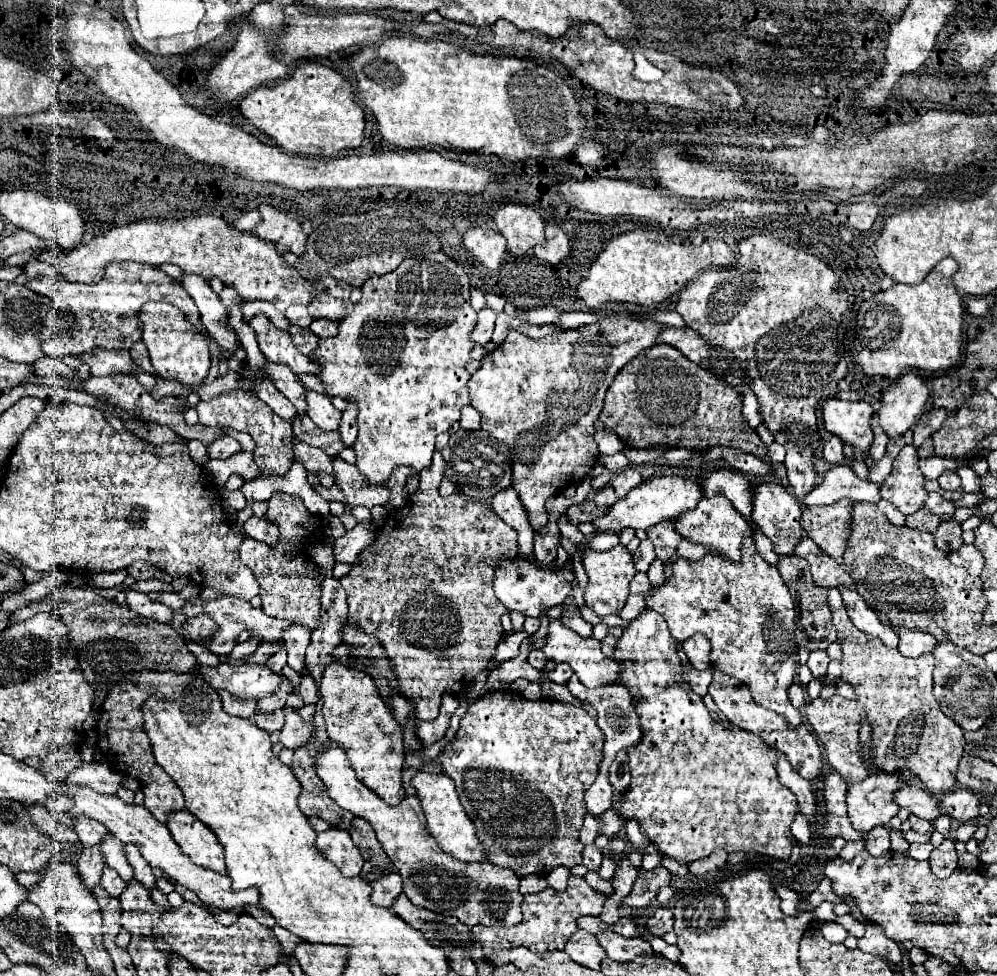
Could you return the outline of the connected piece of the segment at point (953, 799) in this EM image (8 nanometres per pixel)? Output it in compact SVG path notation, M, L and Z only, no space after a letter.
M955 789L947 795L943 795L943 811L951 817L957 819L959 823L967 823L971 819L975 819L979 815L979 797L975 797L975 793L971 793L969 789Z

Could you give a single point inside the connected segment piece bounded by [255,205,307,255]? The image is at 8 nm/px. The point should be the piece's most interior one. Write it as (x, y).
(277, 227)

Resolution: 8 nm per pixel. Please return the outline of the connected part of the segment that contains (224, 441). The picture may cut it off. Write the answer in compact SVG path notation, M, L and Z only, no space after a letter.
M229 435L217 439L217 441L213 441L213 443L209 445L209 455L211 455L211 459L227 459L227 457L231 457L231 455L235 455L235 453L241 453L241 451L243 451L243 449L241 449L239 441L233 439L233 437L229 437Z

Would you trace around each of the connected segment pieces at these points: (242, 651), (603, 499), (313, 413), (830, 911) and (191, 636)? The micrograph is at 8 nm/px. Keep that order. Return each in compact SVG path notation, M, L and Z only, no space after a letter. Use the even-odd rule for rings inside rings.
M245 641L245 643L239 643L239 645L235 645L229 657L237 661L237 659L243 659L243 657L249 657L249 655L253 655L253 653L255 653L255 649L257 649L255 645L251 645L249 641Z
M611 485L603 487L603 489L597 491L597 495L593 497L593 501L595 501L597 505L613 505L617 499L619 499L619 497L617 497L615 489L611 489Z
M307 391L305 393L305 401L307 401L307 411L305 415L323 431L335 431L339 421L341 421L341 413L331 405L331 399L323 393L315 393L315 391Z
M828 901L821 903L821 905L815 909L814 917L822 920L833 921L836 917L834 912L834 904Z
M205 613L199 615L199 617L193 617L191 621L185 621L183 623L183 631L181 631L181 639L183 641L191 641L191 643L199 643L199 645L205 645L207 643L207 637L213 637L215 635L215 619L213 617L207 617Z

